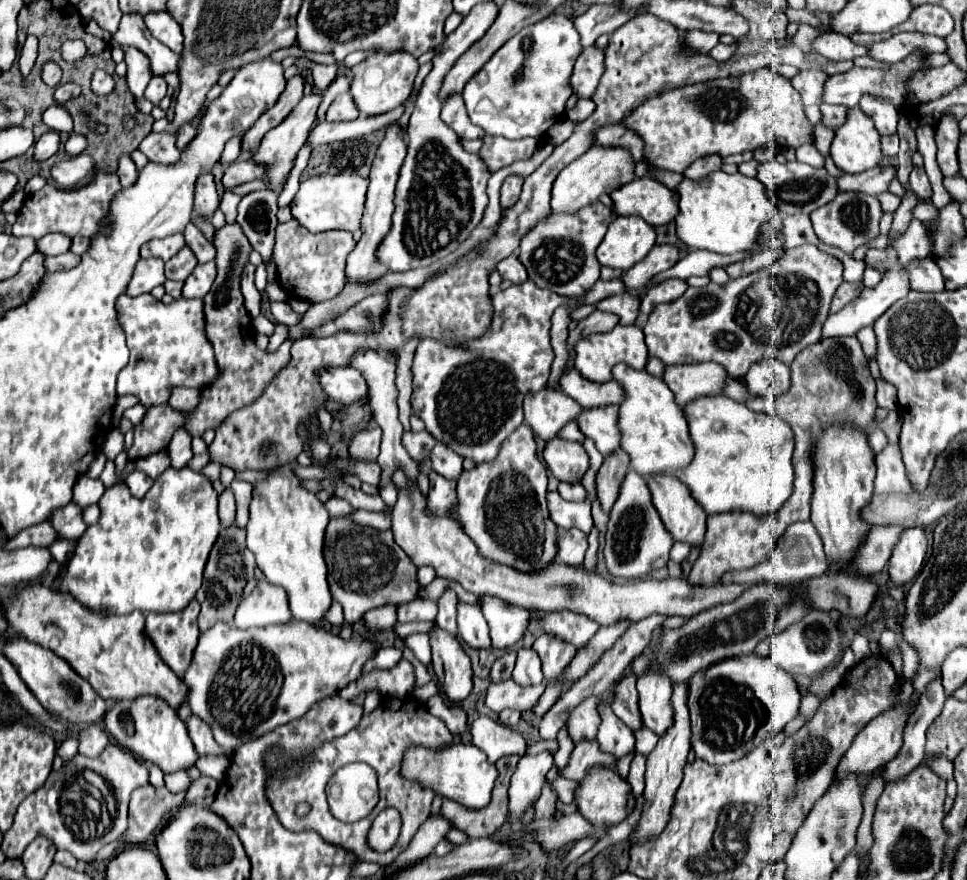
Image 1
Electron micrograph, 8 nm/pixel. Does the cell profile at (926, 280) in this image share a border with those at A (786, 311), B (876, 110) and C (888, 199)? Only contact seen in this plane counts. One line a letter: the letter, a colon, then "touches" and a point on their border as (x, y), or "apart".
A: apart
B: apart
C: apart

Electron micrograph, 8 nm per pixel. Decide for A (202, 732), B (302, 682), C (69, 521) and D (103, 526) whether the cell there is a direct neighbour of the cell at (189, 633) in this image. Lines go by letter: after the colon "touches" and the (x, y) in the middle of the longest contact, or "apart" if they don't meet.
A: apart
B: touches (191, 657)
C: apart
D: touches (170, 612)

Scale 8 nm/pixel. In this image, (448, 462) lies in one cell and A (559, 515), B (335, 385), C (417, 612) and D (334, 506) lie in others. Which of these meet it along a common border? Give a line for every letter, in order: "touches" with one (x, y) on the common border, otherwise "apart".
A: apart
B: apart
C: apart
D: apart

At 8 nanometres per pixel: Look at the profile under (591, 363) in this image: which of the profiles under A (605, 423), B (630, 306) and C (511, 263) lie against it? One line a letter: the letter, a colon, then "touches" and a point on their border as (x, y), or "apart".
A: apart
B: touches (626, 324)
C: apart

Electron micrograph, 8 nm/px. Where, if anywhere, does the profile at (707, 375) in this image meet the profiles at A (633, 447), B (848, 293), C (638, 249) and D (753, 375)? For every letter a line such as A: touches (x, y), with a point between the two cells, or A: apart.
A: touches (672, 392)
B: apart
C: apart
D: apart

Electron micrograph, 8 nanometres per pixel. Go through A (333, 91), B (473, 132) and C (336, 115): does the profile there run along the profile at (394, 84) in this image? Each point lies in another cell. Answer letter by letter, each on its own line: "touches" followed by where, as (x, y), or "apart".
A: touches (351, 81)
B: apart
C: touches (354, 102)

